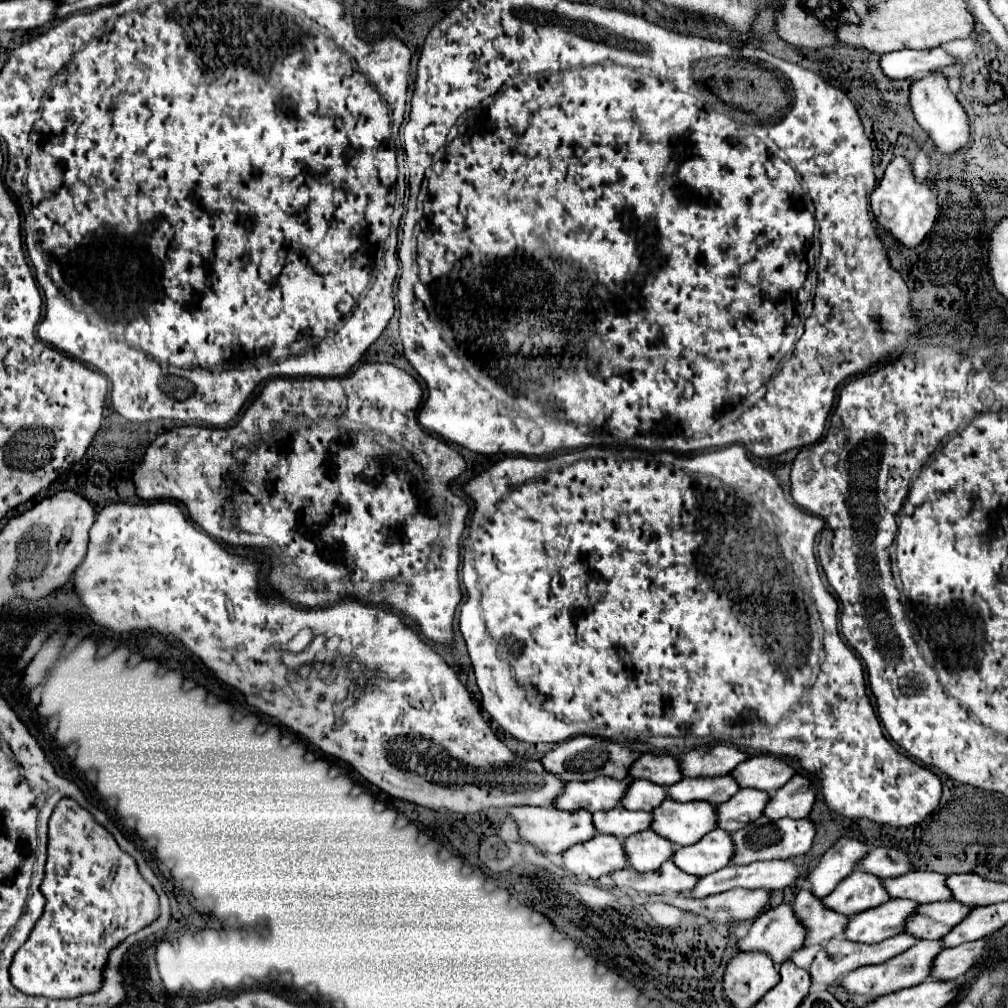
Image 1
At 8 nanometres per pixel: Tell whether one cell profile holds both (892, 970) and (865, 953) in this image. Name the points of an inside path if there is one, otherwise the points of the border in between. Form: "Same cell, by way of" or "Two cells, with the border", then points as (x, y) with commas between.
Two cells, with the border (848, 975), (850, 972), (864, 966), (886, 963), (894, 958), (894, 956), (899, 956), (902, 952), (908, 951), (909, 948)

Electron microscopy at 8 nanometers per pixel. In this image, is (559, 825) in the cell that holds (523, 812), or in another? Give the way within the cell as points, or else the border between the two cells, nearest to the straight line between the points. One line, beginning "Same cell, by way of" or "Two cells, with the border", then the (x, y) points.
Same cell, by way of (551, 830)

